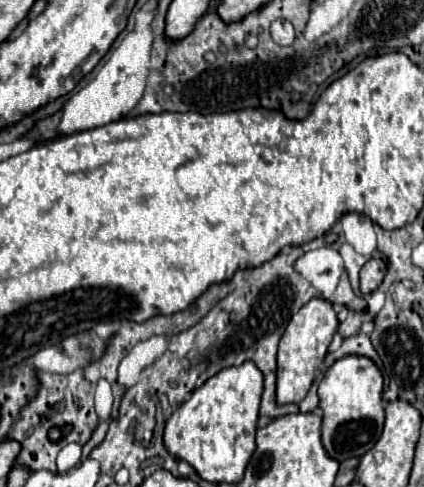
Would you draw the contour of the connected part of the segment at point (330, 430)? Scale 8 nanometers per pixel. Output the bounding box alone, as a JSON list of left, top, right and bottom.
[319,355,385,461]

